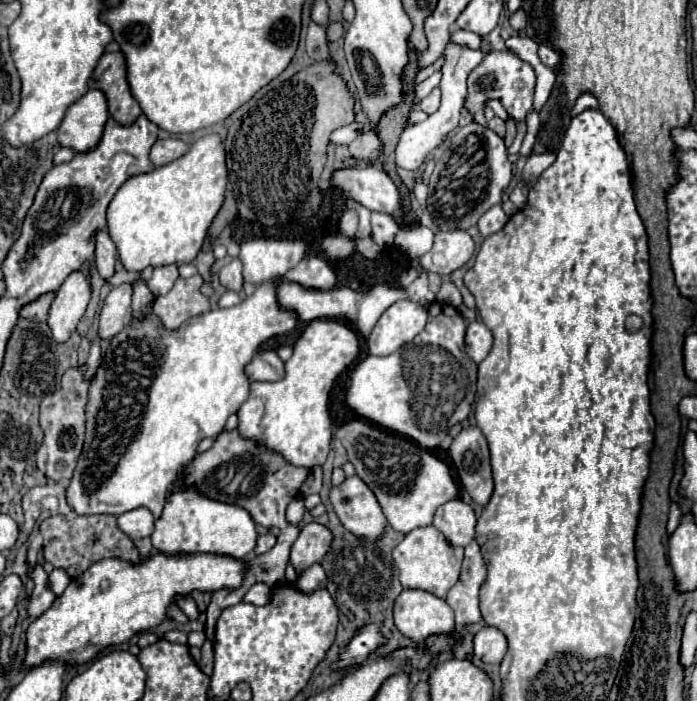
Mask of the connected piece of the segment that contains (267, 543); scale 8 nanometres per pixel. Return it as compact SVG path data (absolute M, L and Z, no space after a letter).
M267 532L267 534L261 534L259 538L257 538L257 546L255 546L255 554L257 556L261 556L261 554L265 554L267 550L271 550L273 548L273 544L275 544L275 536L271 534L271 532Z

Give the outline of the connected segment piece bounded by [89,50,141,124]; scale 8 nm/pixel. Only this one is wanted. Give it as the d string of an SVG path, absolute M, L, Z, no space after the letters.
M121 50L101 56L93 76L89 78L89 88L105 92L109 114L119 124L131 124L141 114L141 106L133 98L127 82L127 62Z

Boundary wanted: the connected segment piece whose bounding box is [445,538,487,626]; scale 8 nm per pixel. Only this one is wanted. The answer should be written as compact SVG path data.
M473 538L469 546L465 546L465 560L461 568L459 582L449 590L447 604L455 612L455 622L459 626L469 626L475 622L481 622L479 612L479 590L485 584L487 566L481 556L481 546Z

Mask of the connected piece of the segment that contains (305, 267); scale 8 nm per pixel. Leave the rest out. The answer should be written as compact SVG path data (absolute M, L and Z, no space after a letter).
M307 256L299 262L297 268L289 270L283 280L287 282L297 282L303 288L313 288L313 290L331 290L335 286L335 274L331 274L329 264L319 258L319 256Z

